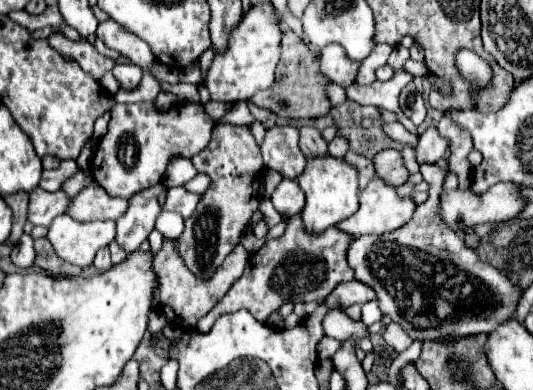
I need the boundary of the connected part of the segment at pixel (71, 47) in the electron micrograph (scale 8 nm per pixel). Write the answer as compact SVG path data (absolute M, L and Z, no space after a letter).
M55 32L47 38L49 46L53 50L57 50L59 54L63 54L65 58L73 58L77 60L85 72L93 74L97 80L103 76L103 72L113 70L113 66L117 64L117 60L101 56L89 42L73 42L69 38L65 38L61 32Z

